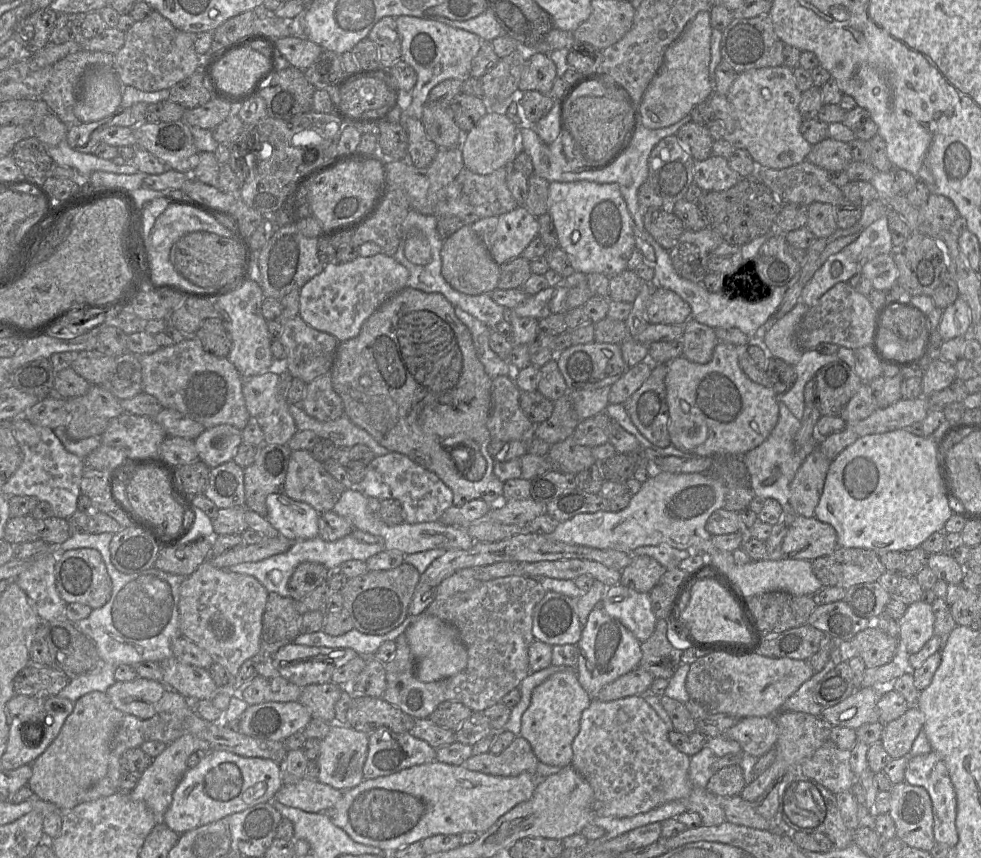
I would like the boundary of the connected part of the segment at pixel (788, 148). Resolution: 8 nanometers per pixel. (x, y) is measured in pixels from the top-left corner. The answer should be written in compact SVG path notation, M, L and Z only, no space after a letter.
M786 66L738 73L727 95L734 112L734 129L726 138L736 149L746 150L757 168L783 169L806 160L813 145L801 133L801 96L793 69Z

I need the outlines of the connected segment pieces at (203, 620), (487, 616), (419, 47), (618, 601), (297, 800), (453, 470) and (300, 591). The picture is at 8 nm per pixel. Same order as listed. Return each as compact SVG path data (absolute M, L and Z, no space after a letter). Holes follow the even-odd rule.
M206 560L180 587L181 636L204 649L214 663L224 666L235 677L246 660L261 654L262 617L268 594L253 576L217 568Z
M511 575L482 582L469 591L445 599L435 599L425 613L436 616L457 628L468 653L466 668L454 676L435 682L418 680L415 676L414 658L404 632L395 640L394 657L385 664L386 689L381 698L415 720L429 718L438 705L446 701L462 703L473 712L484 712L487 708L501 702L511 690L519 688L522 680L531 673L528 650L535 640L532 633L533 610L546 593L547 591L537 579Z
M398 16L395 19L401 38L401 59L417 74L414 88L406 93L405 115L420 119L430 91L437 84L448 79L466 80L470 77L472 61L481 47L482 39L472 32L438 21L413 16Z
M619 583L608 587L601 606L641 643L655 630L658 620L652 610L649 593L638 592Z
M303 778L296 783L283 784L274 801L308 813L331 810L340 800L342 791L318 781Z
M407 286L407 287L405 287L405 288L404 288L404 289L402 289L402 290L401 290L401 291L399 291L399 292L398 292L398 293L396 293L396 294L395 294L395 295L393 295L393 296L392 296L392 297L390 297L390 298L389 298L389 299L388 299L388 300L386 300L386 301L385 301L385 302L384 302L384 303L383 303L383 304L382 304L382 305L381 305L381 306L380 306L380 307L379 307L379 308L378 308L378 309L377 309L377 310L376 310L376 311L375 311L375 312L374 312L374 313L373 313L373 314L372 314L372 315L371 315L371 316L370 316L370 317L369 317L369 318L368 318L368 319L367 319L367 320L366 320L366 321L365 321L365 322L364 322L364 324L363 324L363 326L362 326L362 328L361 328L361 330L360 330L360 332L359 332L359 334L358 334L358 335L357 335L357 336L355 336L355 337L353 337L353 338L351 338L351 339L348 339L348 340L346 340L346 341L343 341L343 342L340 342L340 343L339 343L339 345L338 345L338 349L337 349L337 351L336 351L336 355L335 355L335 358L334 358L334 362L333 362L333 365L332 365L332 368L331 368L331 371L330 371L330 375L331 375L331 379L332 379L332 384L333 384L333 388L334 388L334 390L335 390L335 391L336 391L336 392L337 392L337 393L338 393L338 395L339 395L339 396L340 396L340 397L341 397L341 399L342 399L342 401L343 401L343 405L344 405L344 415L345 415L345 416L346 416L346 417L348 417L348 418L349 418L349 419L350 419L350 420L351 420L351 421L352 421L352 422L353 422L353 423L354 423L354 424L356 424L356 425L357 425L357 426L358 426L358 427L360 427L360 428L362 428L362 429L364 429L364 430L366 430L366 431L367 431L367 432L368 432L368 433L369 433L369 434L370 434L370 435L371 435L371 436L372 436L372 437L373 437L373 439L374 439L374 440L375 440L375 441L376 441L376 442L377 442L377 443L379 443L379 444L380 444L380 445L381 445L381 446L383 446L383 447L385 447L385 448L386 448L386 449L388 449L388 450L389 450L389 451L390 451L390 452L397 452L397 453L401 453L401 454L404 454L404 455L406 455L406 456L407 456L407 457L409 457L409 458L410 458L410 459L411 459L411 460L413 460L413 461L414 461L414 462L416 462L416 463L417 463L417 464L419 464L419 465L421 465L421 466L422 466L422 467L424 467L424 468L426 468L426 469L427 469L427 470L429 470L429 471L431 471L431 472L434 472L434 473L435 473L435 474L436 474L436 475L437 475L437 476L438 476L438 477L439 477L439 478L440 478L440 479L441 479L441 480L442 480L442 481L443 481L443 482L444 482L444 483L445 483L445 484L446 484L446 485L447 485L447 486L448 486L448 487L449 487L449 488L450 488L450 489L451 489L451 491L452 491L452 493L453 493L453 505L454 505L454 506L461 506L461 505L463 505L463 504L465 504L465 503L467 503L467 502L470 502L470 501L472 501L472 500L483 500L483 501L485 501L485 502L487 502L487 503L488 503L488 504L490 504L490 505L498 505L498 504L499 504L499 503L501 503L501 502L502 502L502 501L505 501L505 500L504 500L504 499L503 499L503 483L502 483L502 482L501 482L501 481L500 481L500 480L499 480L499 479L498 479L498 478L497 478L497 476L496 476L496 475L495 475L495 474L494 474L494 464L495 464L495 462L496 462L496 461L495 461L495 460L494 460L494 459L493 459L493 457L492 457L492 456L491 456L491 455L490 455L490 453L489 453L489 451L488 451L488 446L489 446L489 444L490 444L490 442L491 442L491 440L492 440L492 439L491 439L491 436L490 436L490 433L489 433L489 431L488 431L488 428L487 428L487 421L488 421L488 418L489 418L489 414L490 414L490 409L491 409L491 385L492 385L492 378L491 378L491 377L490 377L490 376L489 376L489 375L488 375L488 374L487 374L487 372L486 372L486 370L485 370L485 368L484 368L484 366L483 366L483 364L482 364L482 363L481 363L481 361L480 361L480 360L479 360L479 358L478 358L478 355L477 355L477 353L476 353L476 349L475 349L475 346L474 346L474 342L473 342L473 337L472 337L472 334L471 334L471 332L470 332L470 330L469 330L469 328L468 328L468 327L467 327L467 326L466 326L466 325L465 325L465 324L464 324L464 323L463 323L463 322L462 322L462 321L461 321L461 320L460 320L460 319L459 319L459 318L458 318L458 317L457 317L457 316L456 316L456 313L455 313L455 306L454 306L454 305L453 305L453 304L452 304L452 303L451 303L451 302L450 302L450 301L449 301L449 300L448 300L448 299L447 299L447 298L446 298L446 297L445 297L445 296L444 296L444 295L442 295L442 294L440 294L440 293L435 293L435 292L433 292L433 293L428 293L428 292L424 292L424 291L421 291L421 290L418 290L418 289L414 289L414 288L412 288L412 287L408 287L408 286ZM472 444L477 444L477 445L478 445L478 447L479 447L479 449L480 449L480 452L481 452L481 454L482 454L482 455L483 455L483 457L484 457L484 458L485 458L485 460L486 460L486 470L485 470L485 473L484 473L484 475L483 475L483 477L482 477L482 478L481 478L481 479L480 479L480 480L478 480L478 481L470 481L470 480L468 480L468 479L466 479L466 478L465 478L465 477L464 477L464 476L463 476L463 475L462 475L462 474L461 474L461 473L460 473L460 472L459 472L459 471L458 471L458 467L457 467L457 466L458 466L458 463L459 463L459 468L460 468L460 469L462 469L462 468L466 468L466 467L468 467L468 466L469 466L469 465L470 465L470 464L471 464L471 463L472 463L472 462L473 462L473 461L474 461L474 454L473 454L473 453L471 453L471 450L470 450L470 448L469 448L469 447L473 447L473 445L472 445ZM460 448L462 448L462 449L463 449L463 452L462 452L462 453L464 453L464 452L467 452L467 453L468 453L468 457L469 457L469 458L465 458L465 457L464 457L464 456L463 456L463 455L462 455L462 453L460 453L460 452L459 452L459 451L458 451L458 449L460 449Z
M302 562L294 570L288 582L289 597L299 601L318 586L327 582L333 572L316 562Z

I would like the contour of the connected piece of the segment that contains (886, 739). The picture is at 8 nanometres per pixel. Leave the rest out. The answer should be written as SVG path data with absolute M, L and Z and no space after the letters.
M912 707L884 726L880 742L892 759L909 755L923 724L924 714L918 707Z

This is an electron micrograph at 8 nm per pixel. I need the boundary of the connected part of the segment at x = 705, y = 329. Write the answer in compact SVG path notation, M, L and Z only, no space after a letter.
M692 318L684 324L683 328L684 333L681 338L683 356L694 363L708 363L719 342L715 329Z

